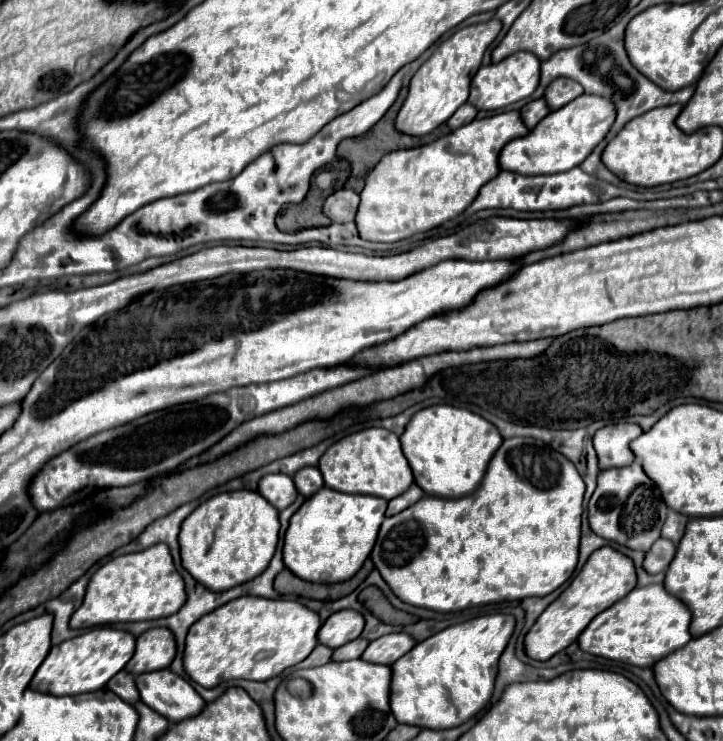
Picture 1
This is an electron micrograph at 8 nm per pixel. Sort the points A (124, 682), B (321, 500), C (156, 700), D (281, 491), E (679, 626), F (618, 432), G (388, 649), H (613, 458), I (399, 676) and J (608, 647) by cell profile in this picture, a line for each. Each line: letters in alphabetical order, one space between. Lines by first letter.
A
B
C
D
E J
F H
G
I

